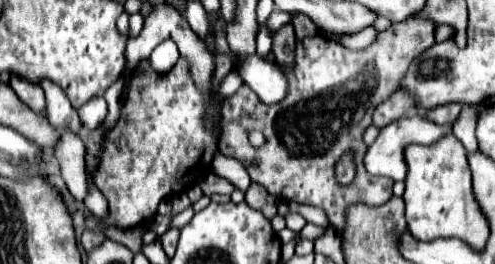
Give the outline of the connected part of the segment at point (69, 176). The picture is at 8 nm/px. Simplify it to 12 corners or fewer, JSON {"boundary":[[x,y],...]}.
{"boundary":[[67,129],[55,157],[63,179],[77,199],[85,199],[83,139]]}

